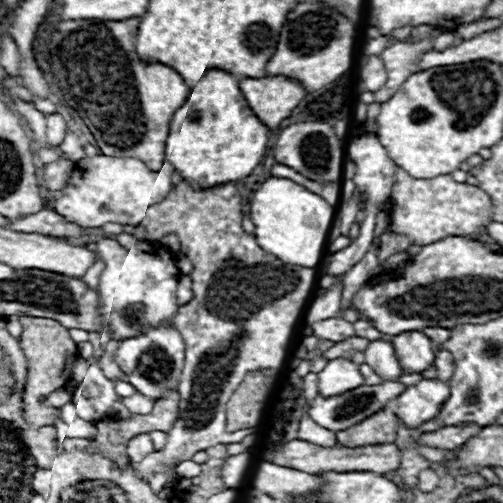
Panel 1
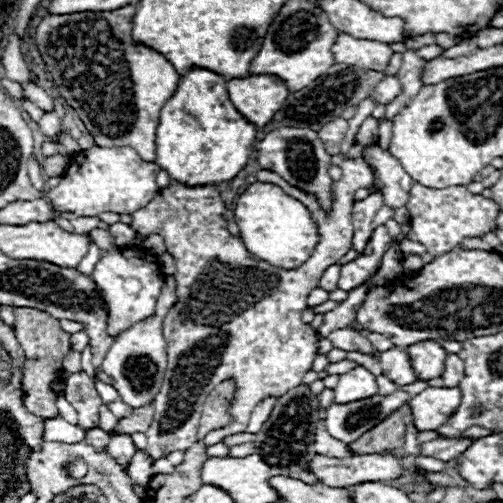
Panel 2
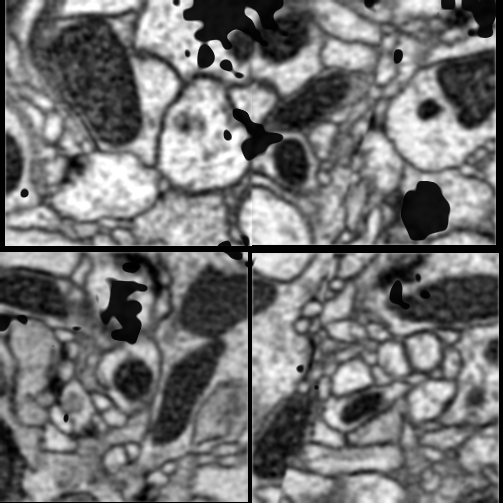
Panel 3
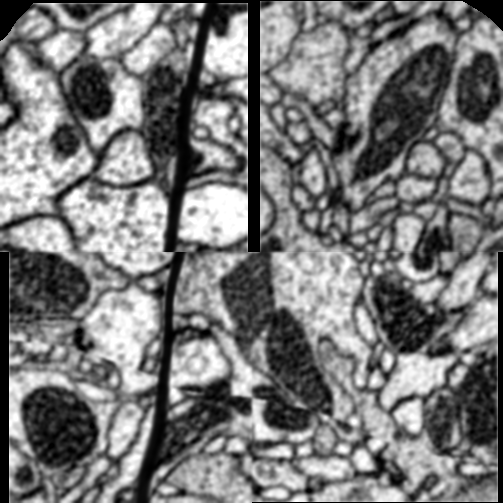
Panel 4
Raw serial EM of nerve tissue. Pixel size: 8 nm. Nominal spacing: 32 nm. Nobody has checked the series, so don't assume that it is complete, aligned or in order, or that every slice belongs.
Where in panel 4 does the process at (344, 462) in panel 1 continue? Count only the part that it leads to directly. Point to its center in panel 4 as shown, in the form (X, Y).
(467, 277)

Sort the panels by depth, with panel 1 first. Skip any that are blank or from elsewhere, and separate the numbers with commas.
1, 3, 2, 4

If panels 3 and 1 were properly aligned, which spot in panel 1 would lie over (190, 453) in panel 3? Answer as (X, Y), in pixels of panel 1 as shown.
(222, 442)

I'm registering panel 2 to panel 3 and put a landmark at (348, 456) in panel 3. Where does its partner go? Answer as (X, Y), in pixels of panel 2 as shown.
(351, 466)

